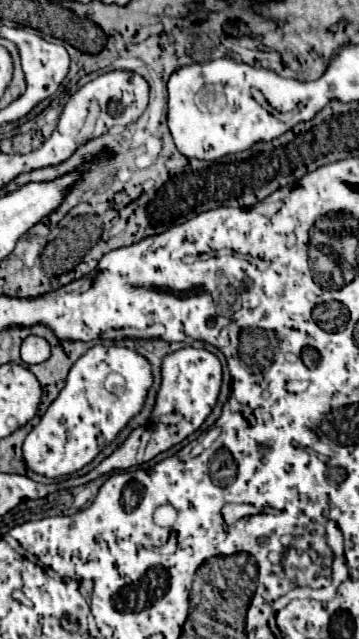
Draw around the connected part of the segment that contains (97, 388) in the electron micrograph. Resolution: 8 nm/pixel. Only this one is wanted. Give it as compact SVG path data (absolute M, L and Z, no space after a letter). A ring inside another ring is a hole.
M92 346L72 366L64 390L46 410L40 424L26 436L22 450L28 468L48 478L60 478L90 464L108 444L112 444L126 424L142 412L152 384L154 376L150 360L140 352L126 346ZM112 372L122 374L126 380L126 388L120 396L104 386L106 376Z

